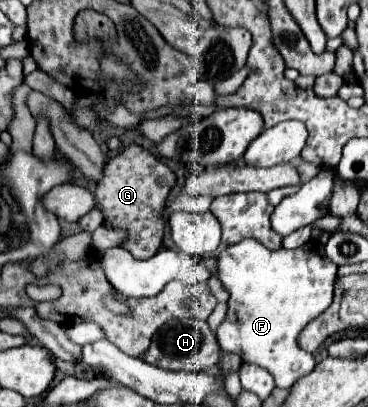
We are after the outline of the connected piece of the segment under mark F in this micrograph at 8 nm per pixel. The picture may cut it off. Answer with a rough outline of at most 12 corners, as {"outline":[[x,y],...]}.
{"outline":[[322,244],[216,256],[222,350],[290,388],[316,364],[298,333],[330,306]]}

